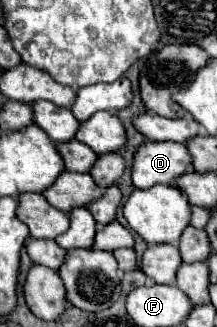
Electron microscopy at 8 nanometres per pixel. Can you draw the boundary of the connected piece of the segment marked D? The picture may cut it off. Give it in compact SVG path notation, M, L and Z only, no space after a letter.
M148 142L136 152L132 166L132 182L146 190L156 184L172 184L180 174L192 170L192 158L186 146L176 142Z

